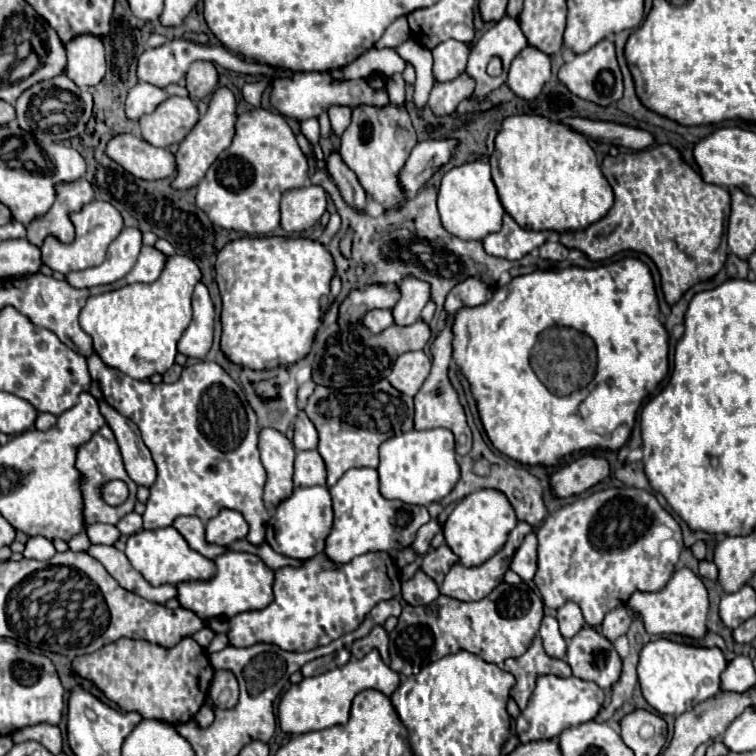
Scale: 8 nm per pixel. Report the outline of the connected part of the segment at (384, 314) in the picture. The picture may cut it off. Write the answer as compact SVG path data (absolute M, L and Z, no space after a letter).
M368 310L362 318L362 322L366 324L366 328L370 328L374 334L382 332L384 328L388 328L390 324L394 324L394 318L392 318L392 310Z

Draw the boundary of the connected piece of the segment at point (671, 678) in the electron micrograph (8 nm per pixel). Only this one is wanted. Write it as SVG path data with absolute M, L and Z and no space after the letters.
M660 638L640 650L638 680L642 696L658 714L678 716L718 694L718 680L724 668L726 658L718 648L694 648Z

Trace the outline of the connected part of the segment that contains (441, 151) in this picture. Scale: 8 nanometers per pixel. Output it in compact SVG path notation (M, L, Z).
M454 138L418 142L402 168L402 188L414 196L434 176L434 172L452 158L456 146L458 140Z

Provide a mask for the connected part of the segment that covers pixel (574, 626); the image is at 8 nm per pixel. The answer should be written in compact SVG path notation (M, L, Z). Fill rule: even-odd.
M570 602L570 604L564 604L562 608L558 608L558 616L556 616L558 624L560 624L560 634L570 640L586 622L584 622L584 616L582 616L582 610L578 608L578 604Z

